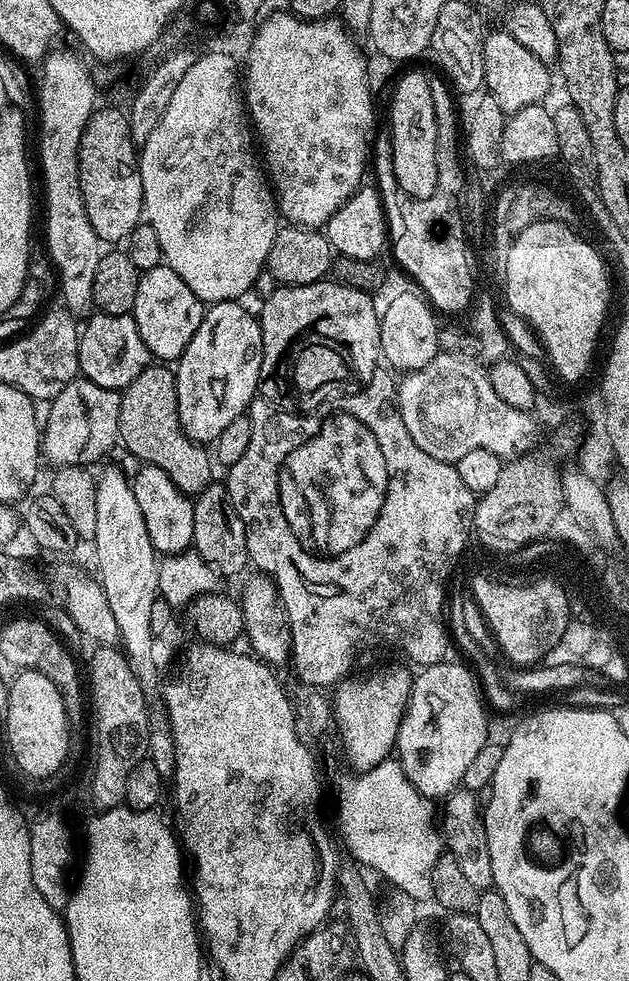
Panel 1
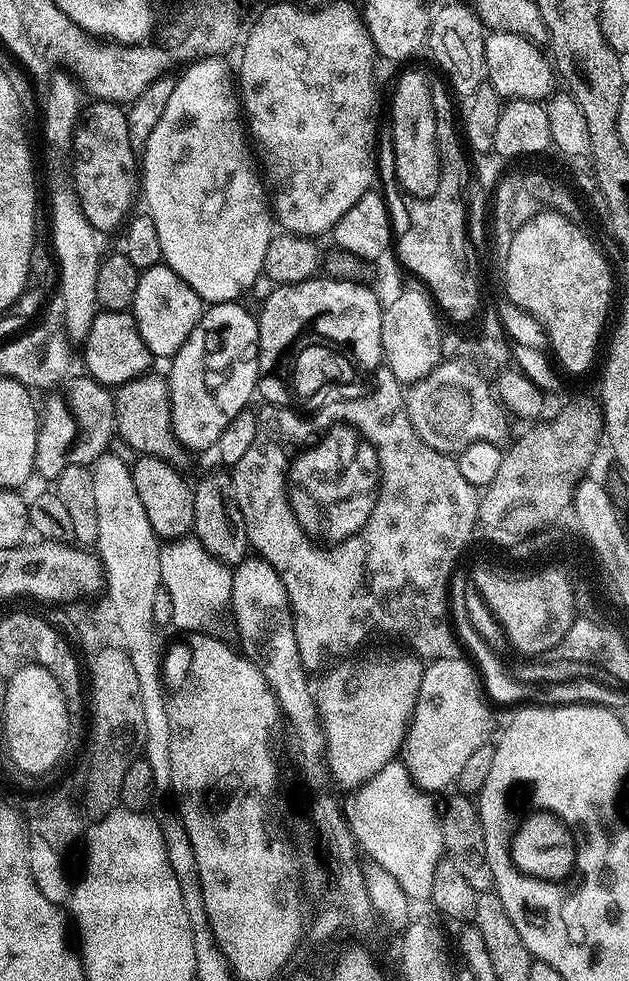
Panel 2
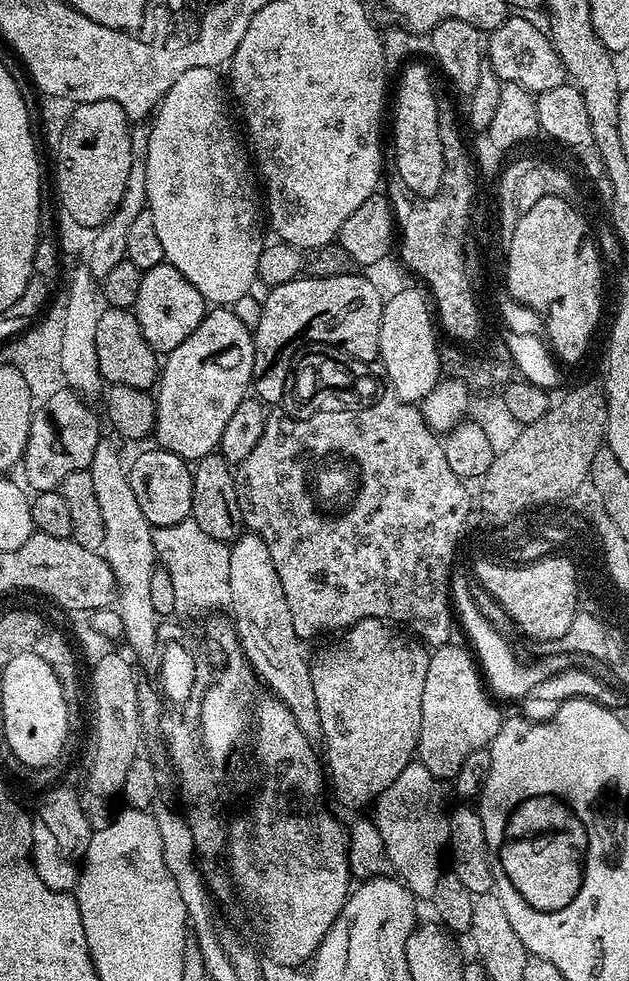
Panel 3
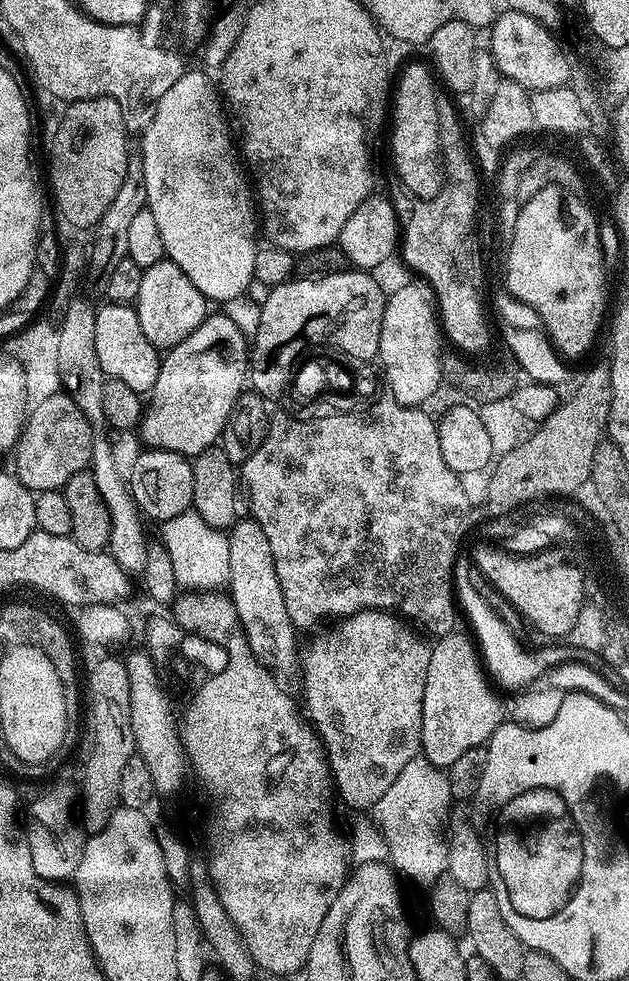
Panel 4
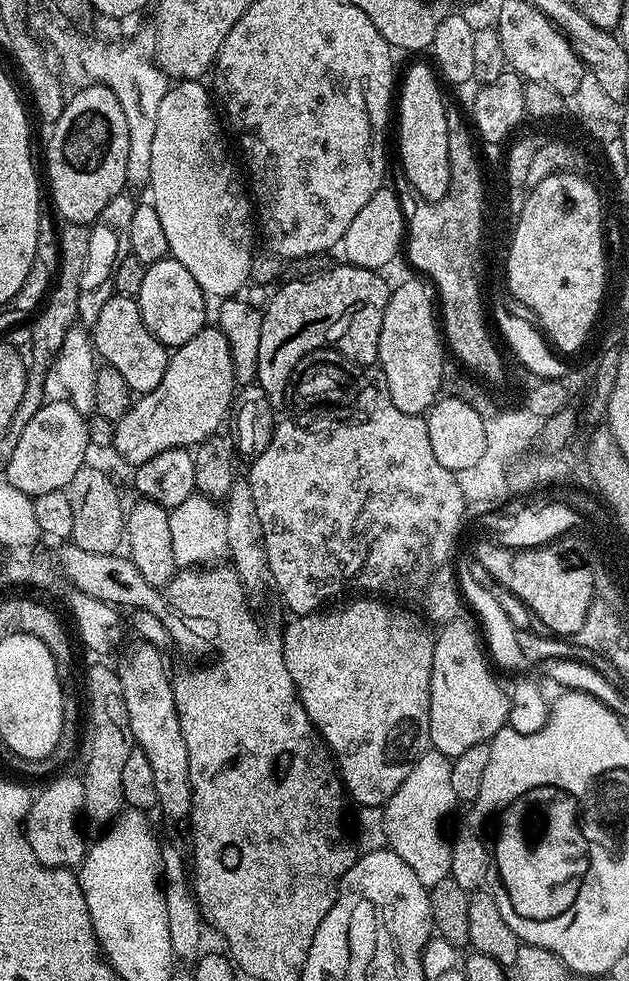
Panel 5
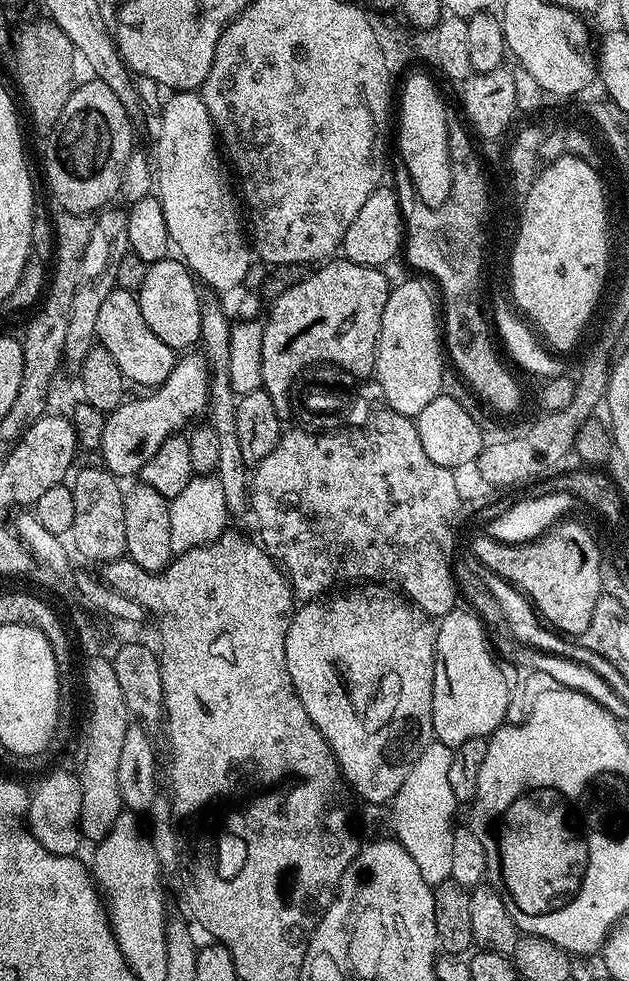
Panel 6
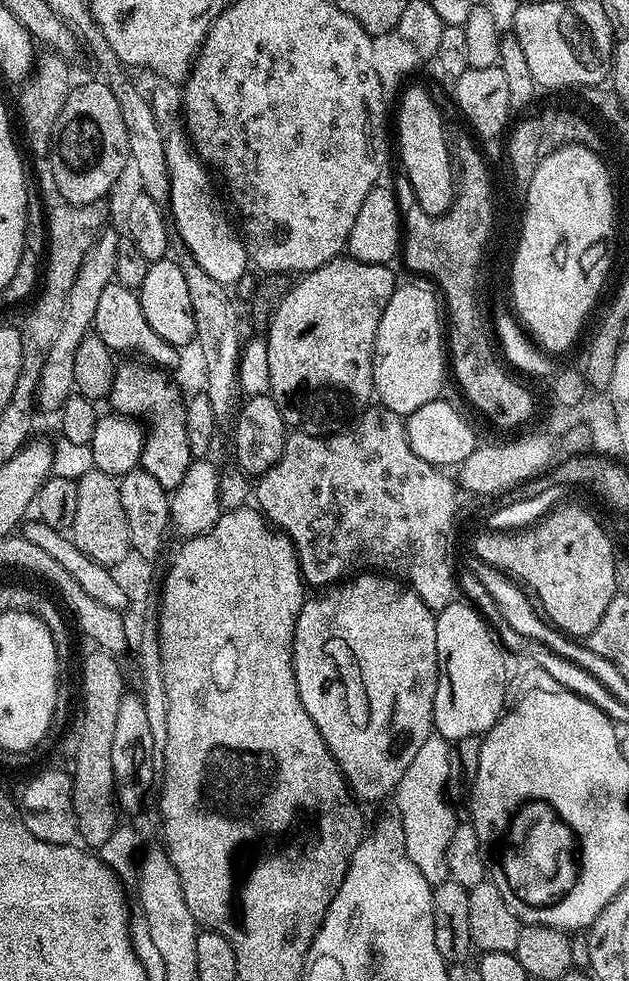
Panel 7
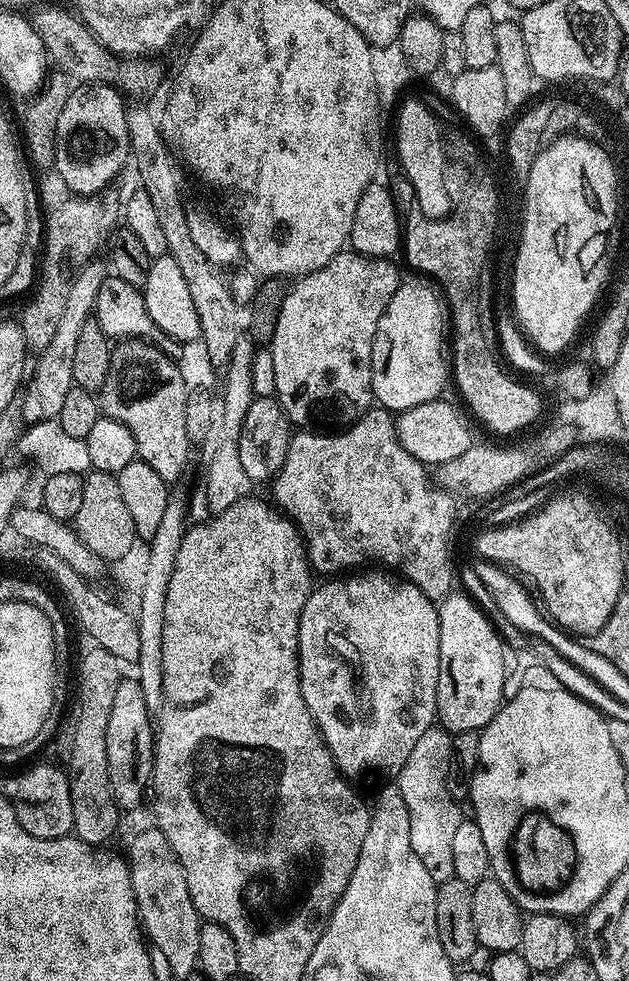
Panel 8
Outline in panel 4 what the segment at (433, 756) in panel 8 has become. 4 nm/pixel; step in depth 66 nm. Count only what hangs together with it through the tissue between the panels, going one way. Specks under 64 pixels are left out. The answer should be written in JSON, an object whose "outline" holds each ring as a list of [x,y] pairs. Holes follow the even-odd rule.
{"outline":[[[411,760],[406,770],[394,778],[394,786],[378,798],[374,809],[375,822],[389,844],[391,867],[416,884],[431,886],[448,871],[446,821],[450,816],[448,807],[452,804],[452,784],[448,775],[445,769],[436,768],[429,760]]]}

